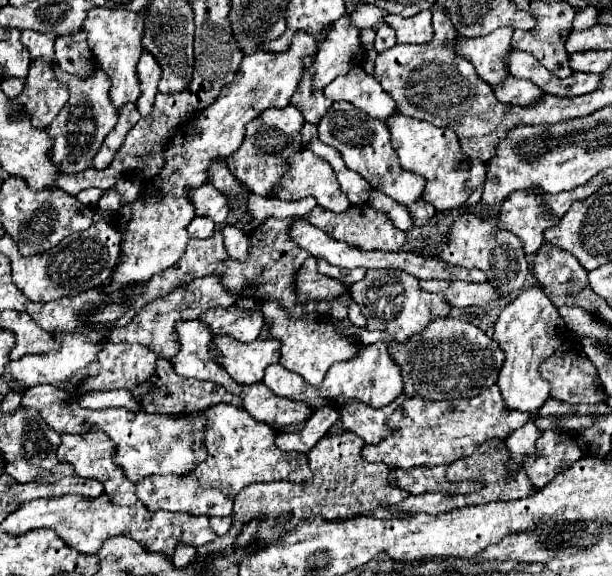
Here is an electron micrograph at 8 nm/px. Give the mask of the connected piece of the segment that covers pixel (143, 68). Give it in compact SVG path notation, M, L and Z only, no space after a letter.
M143 50L143 54L141 54L141 60L137 64L137 74L139 74L139 82L141 82L141 96L137 100L137 108L139 108L141 116L147 116L151 112L153 100L157 96L157 84L161 80L161 66L147 50Z

